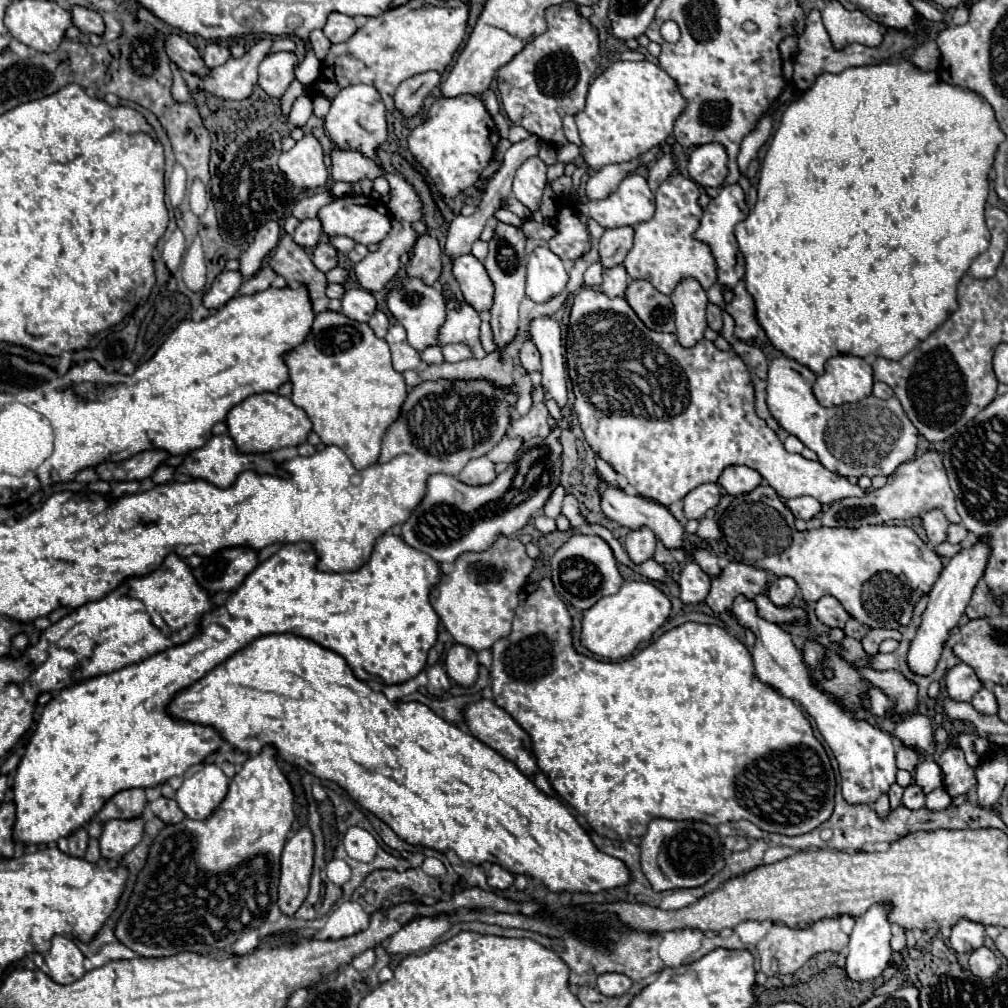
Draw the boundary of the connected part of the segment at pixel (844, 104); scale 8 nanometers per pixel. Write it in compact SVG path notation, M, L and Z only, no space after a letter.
M901 60L897 64L877 64L877 66L851 66L851 68L845 68L843 72L839 74L821 74L815 84L805 92L801 94L799 100L791 102L783 116L781 116L781 122L779 122L779 128L771 140L771 146L763 158L763 166L761 166L761 174L759 174L759 186L757 186L757 204L755 208L751 210L751 214L747 216L747 220L743 220L741 224L737 224L735 228L735 236L737 236L737 244L739 244L739 250L743 252L745 256L745 284L747 284L747 292L755 298L755 306L757 306L757 320L759 324L763 326L763 330L767 332L769 340L773 342L773 346L777 350L781 350L785 356L797 360L799 364L805 364L809 370L813 370L815 374L821 374L823 372L823 366L825 366L825 360L837 356L837 354L853 354L853 356L867 356L867 354L873 354L873 356L883 356L883 358L889 358L889 360L901 360L905 354L909 354L919 342L923 342L933 330L937 330L957 308L957 284L961 280L961 276L969 270L973 258L977 258L981 252L987 250L989 246L989 240L991 240L991 234L985 226L985 202L987 202L987 194L989 194L989 170L993 166L993 160L995 160L995 152L999 148L999 144L1005 140L1005 134L1003 130L999 128L999 122L995 120L995 112L991 108L991 104L977 92L973 90L967 90L967 88L961 88L961 86L953 86L953 84L947 84L943 80L937 78L935 72L927 72L927 70L921 70L917 66L913 66L909 60Z

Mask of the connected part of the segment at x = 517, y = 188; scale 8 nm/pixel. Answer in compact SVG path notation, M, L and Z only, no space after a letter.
M531 156L519 166L519 170L513 178L515 198L519 202L523 202L525 206L529 206L533 212L539 210L543 188L547 184L545 172L547 172L547 164L539 156Z

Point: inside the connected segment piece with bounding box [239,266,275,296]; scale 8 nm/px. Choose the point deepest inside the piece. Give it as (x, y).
(262, 281)

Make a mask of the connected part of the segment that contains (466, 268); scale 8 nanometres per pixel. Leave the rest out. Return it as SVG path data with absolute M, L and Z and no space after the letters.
M465 254L453 262L453 276L467 300L477 312L487 312L493 306L493 282L485 266L473 256Z

